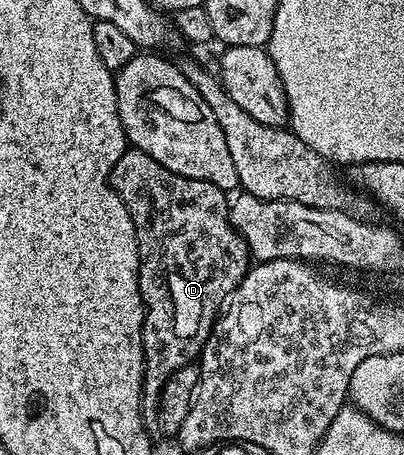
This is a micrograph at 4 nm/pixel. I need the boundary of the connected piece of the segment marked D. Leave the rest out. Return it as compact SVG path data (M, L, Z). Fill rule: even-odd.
M131 146L125 147L122 158L118 158L118 162L114 162L110 183L112 189L118 194L118 198L122 198L122 202L134 222L136 241L140 247L140 296L144 300L144 377L142 378L140 409L145 430L148 431L149 436L156 438L160 436L158 406L162 398L162 388L166 386L166 378L170 378L170 374L174 374L174 370L182 370L182 366L193 363L199 357L204 343L208 341L208 335L212 332L212 327L216 325L216 317L220 315L224 305L227 304L232 291L240 285L242 278L248 273L250 253L248 243L236 233L236 227L232 224L229 193L224 192L218 186L214 186L210 182L186 178L182 174L174 174L174 170L166 170L166 166L162 166L162 162L154 162L154 158L150 158L150 154Z

